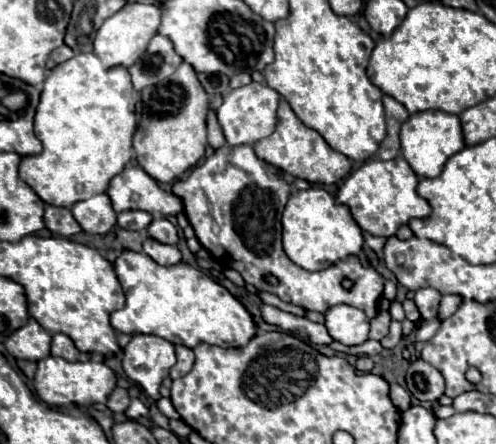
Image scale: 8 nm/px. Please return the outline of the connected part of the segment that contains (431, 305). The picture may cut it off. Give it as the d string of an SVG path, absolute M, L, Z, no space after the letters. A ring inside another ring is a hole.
M421 288L415 294L415 304L421 312L421 320L435 320L437 310L439 310L441 294L435 288Z

